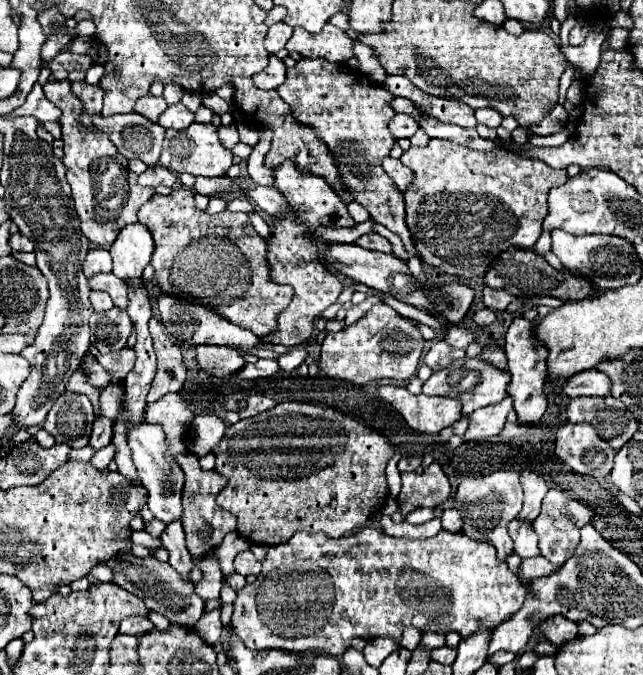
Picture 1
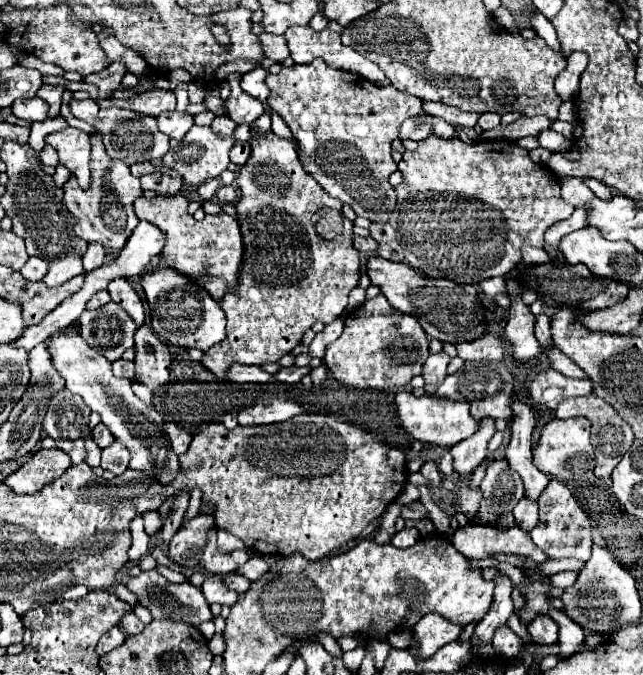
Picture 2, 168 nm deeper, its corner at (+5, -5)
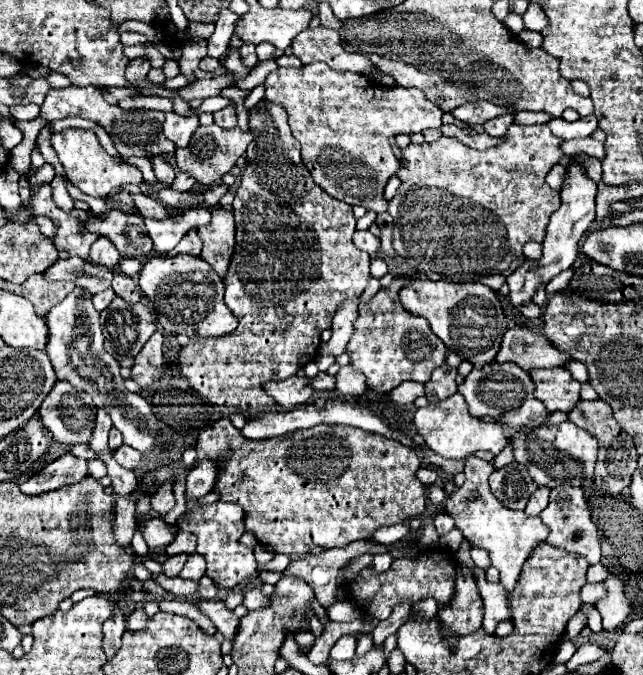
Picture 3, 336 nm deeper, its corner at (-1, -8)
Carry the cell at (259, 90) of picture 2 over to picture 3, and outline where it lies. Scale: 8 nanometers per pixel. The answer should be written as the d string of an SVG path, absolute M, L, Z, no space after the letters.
M214 96L210 98L206 98L203 100L202 105L199 108L192 109L187 116L190 116L192 114L200 115L202 113L214 113L224 107L226 107L229 104L235 104L231 99L222 97L222 96Z

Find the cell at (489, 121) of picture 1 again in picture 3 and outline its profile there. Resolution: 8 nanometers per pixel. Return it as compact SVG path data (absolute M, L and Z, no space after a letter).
M512 114L496 116L496 118L492 118L492 120L488 120L488 122L484 124L484 130L486 130L490 136L504 136L506 130L508 130L508 126L512 124L512 120L514 120Z

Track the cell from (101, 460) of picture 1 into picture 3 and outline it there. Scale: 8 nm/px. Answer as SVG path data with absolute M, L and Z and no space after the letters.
M122 444L122 446L114 452L114 460L116 460L120 466L128 468L128 470L138 470L144 458L142 458L142 454L140 454L138 450Z

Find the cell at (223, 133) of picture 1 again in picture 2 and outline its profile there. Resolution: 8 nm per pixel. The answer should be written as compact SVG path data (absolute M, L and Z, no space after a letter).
M224 113L224 115L218 115L214 121L212 121L212 131L218 135L218 137L228 137L234 133L234 127L236 123Z

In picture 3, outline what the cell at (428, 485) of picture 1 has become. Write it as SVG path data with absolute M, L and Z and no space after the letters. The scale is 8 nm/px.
M422 466L418 470L418 478L422 484L434 484L438 478L440 478L440 470L438 468L428 468L428 466Z

